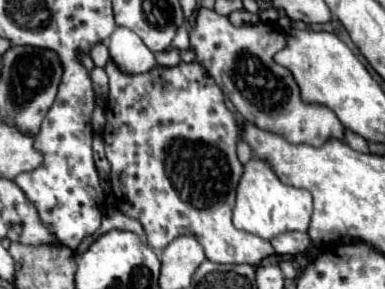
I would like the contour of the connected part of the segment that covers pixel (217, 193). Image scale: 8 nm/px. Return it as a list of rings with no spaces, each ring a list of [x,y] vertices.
[[[113,60],[107,62],[105,66],[105,72],[109,76],[109,98],[107,98],[107,108],[105,108],[105,116],[107,116],[107,126],[105,126],[105,134],[103,134],[103,142],[105,142],[105,156],[111,164],[111,186],[113,186],[113,192],[115,192],[115,198],[117,198],[117,208],[131,216],[131,218],[137,218],[143,228],[145,228],[145,234],[147,234],[147,244],[151,248],[165,248],[173,238],[181,236],[181,234],[193,234],[199,244],[203,246],[205,250],[205,256],[211,260],[211,262],[219,262],[219,264],[253,264],[257,266],[265,256],[273,254],[271,250],[271,244],[255,234],[249,234],[249,232],[243,232],[243,230],[237,230],[231,222],[231,214],[233,214],[233,204],[235,204],[235,190],[237,190],[237,184],[239,184],[239,178],[243,174],[243,164],[239,162],[237,158],[237,138],[239,138],[239,128],[237,128],[237,122],[233,118],[233,114],[227,110],[225,102],[223,102],[223,92],[221,88],[217,86],[217,82],[207,74],[207,70],[201,66],[201,64],[185,64],[185,62],[179,62],[177,66],[155,66],[153,70],[145,72],[145,74],[127,74],[123,70],[117,68],[117,64]]]

